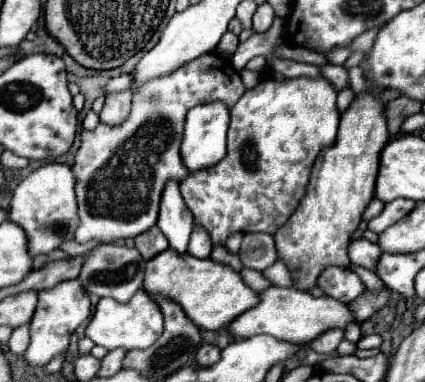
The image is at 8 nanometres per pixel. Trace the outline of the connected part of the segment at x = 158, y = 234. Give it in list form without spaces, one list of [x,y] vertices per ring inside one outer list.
[[[152,227],[148,231],[144,231],[142,235],[138,235],[136,239],[136,249],[140,251],[140,255],[148,261],[152,257],[156,257],[158,253],[162,253],[164,249],[168,249],[168,239],[162,235],[162,231],[158,227]]]

